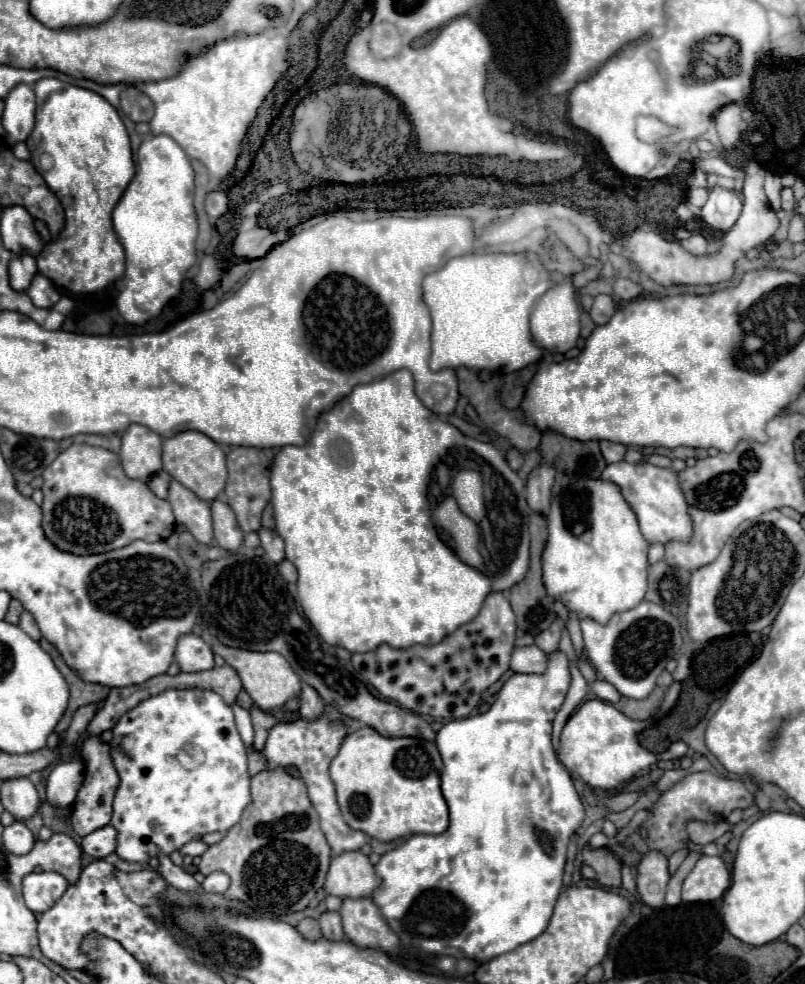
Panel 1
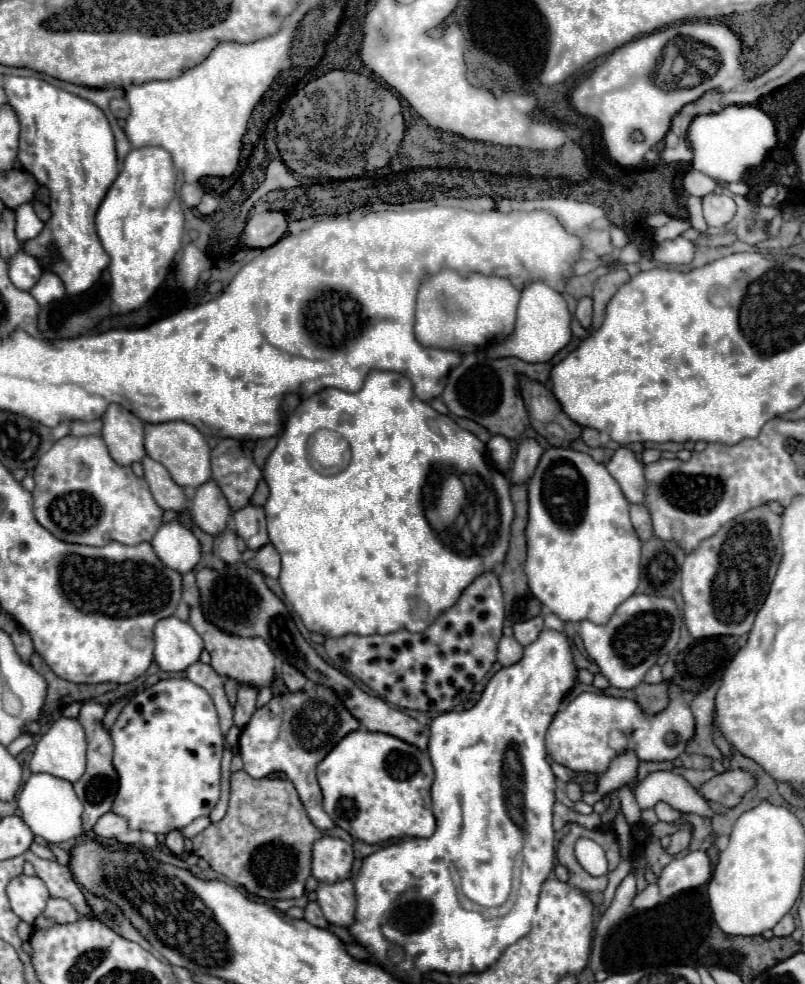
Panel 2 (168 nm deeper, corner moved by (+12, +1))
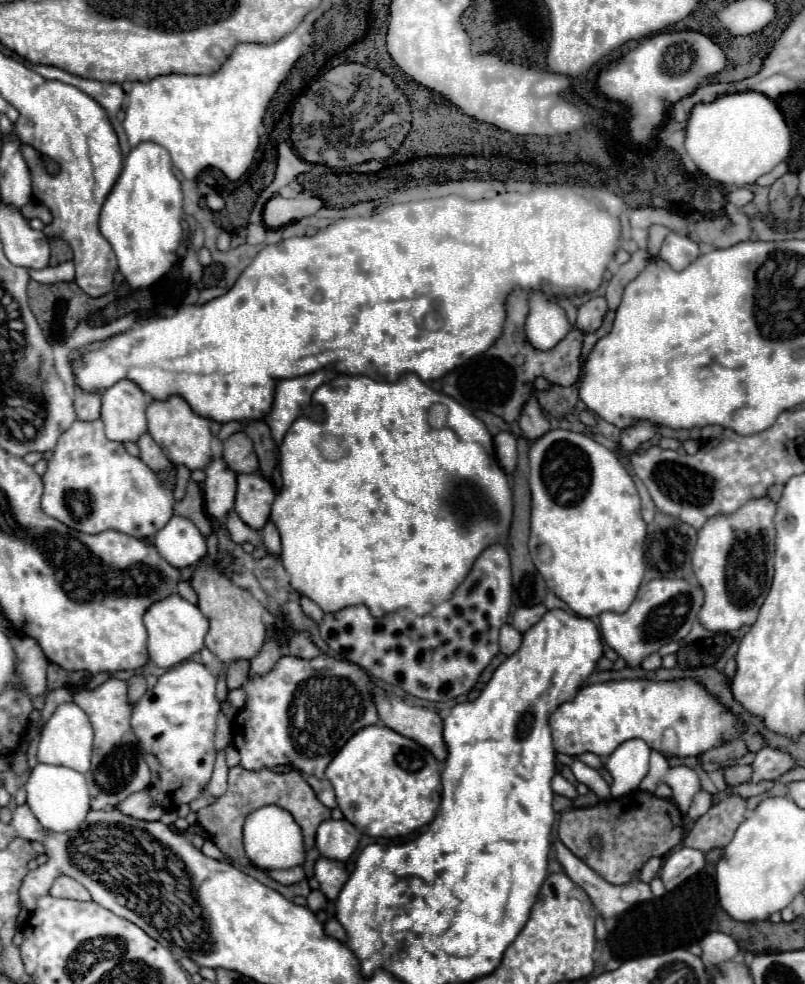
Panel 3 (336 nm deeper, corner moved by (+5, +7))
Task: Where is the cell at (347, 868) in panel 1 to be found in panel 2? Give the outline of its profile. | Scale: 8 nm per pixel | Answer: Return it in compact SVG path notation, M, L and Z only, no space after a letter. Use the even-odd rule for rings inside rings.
M320 837L312 849L312 875L318 881L336 883L350 877L352 845L338 837Z

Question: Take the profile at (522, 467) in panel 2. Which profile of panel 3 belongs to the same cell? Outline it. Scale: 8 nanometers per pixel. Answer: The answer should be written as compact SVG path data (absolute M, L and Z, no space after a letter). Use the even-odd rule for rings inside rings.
M535 395L531 397L531 401L527 401L527 405L519 417L519 427L523 431L523 437L531 443L549 431L549 421L543 415L543 411L539 409Z

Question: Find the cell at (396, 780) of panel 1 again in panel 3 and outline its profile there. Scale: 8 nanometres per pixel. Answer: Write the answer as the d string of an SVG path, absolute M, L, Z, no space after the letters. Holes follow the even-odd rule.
M381 725L363 727L327 765L325 777L331 781L343 817L371 837L399 837L421 829L437 817L441 803L441 763L419 743Z

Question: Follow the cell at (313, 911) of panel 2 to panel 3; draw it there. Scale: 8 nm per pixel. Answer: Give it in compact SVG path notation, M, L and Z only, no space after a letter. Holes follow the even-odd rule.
M311 891L309 897L307 897L307 907L309 907L313 913L317 913L317 911L321 911L321 909L327 907L327 899L323 897L321 891Z

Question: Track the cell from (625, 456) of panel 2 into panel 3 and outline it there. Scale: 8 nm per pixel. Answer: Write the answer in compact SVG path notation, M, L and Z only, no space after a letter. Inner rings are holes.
M643 421L631 429L623 429L621 431L621 449L627 455L633 455L639 449L639 445L643 441L651 439L655 433L657 433L657 429L653 425L643 425Z

